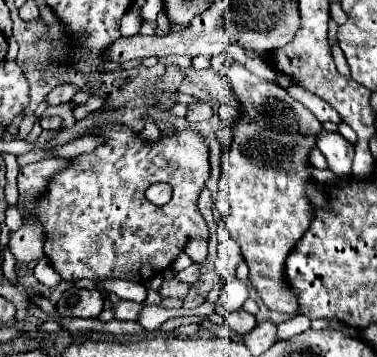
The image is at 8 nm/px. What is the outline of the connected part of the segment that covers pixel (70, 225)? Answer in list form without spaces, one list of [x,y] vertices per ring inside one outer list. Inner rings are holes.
[[[106,124],[100,136],[104,136],[104,142],[88,154],[70,158],[68,168],[56,172],[48,188],[36,200],[34,216],[46,232],[44,254],[50,260],[52,268],[66,282],[74,282],[80,278],[122,278],[132,282],[146,282],[166,270],[178,258],[178,254],[184,252],[190,240],[210,238],[206,220],[196,206],[198,196],[210,176],[208,146],[202,134],[196,130],[182,130],[174,132],[172,136],[164,134],[158,142],[148,142],[124,124]],[[154,182],[168,182],[172,186],[174,192],[168,204],[154,206],[146,200],[144,192]]]

